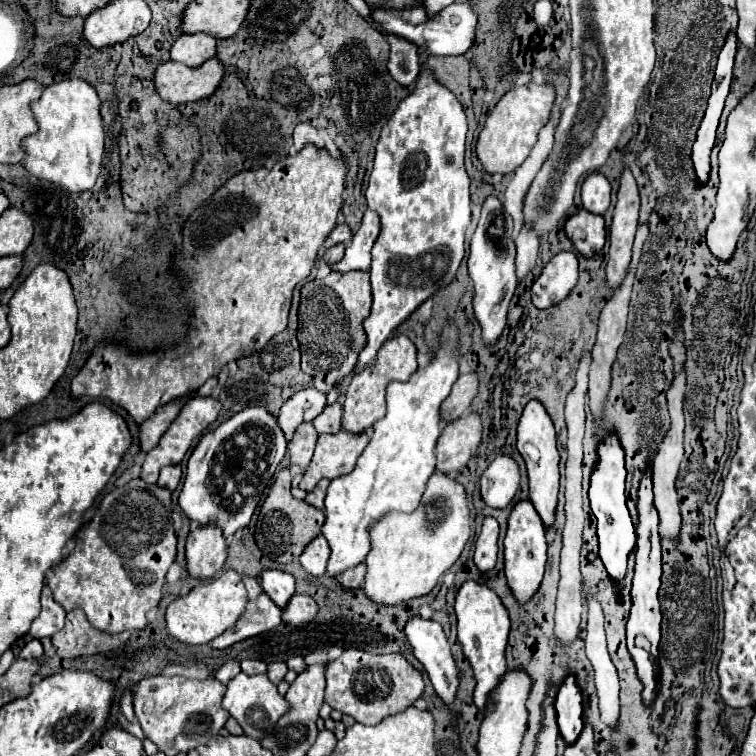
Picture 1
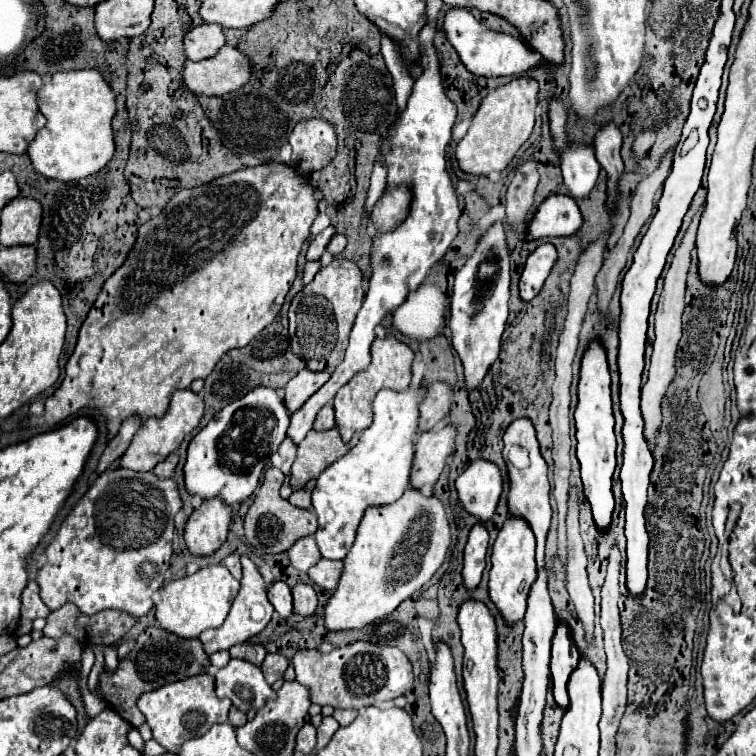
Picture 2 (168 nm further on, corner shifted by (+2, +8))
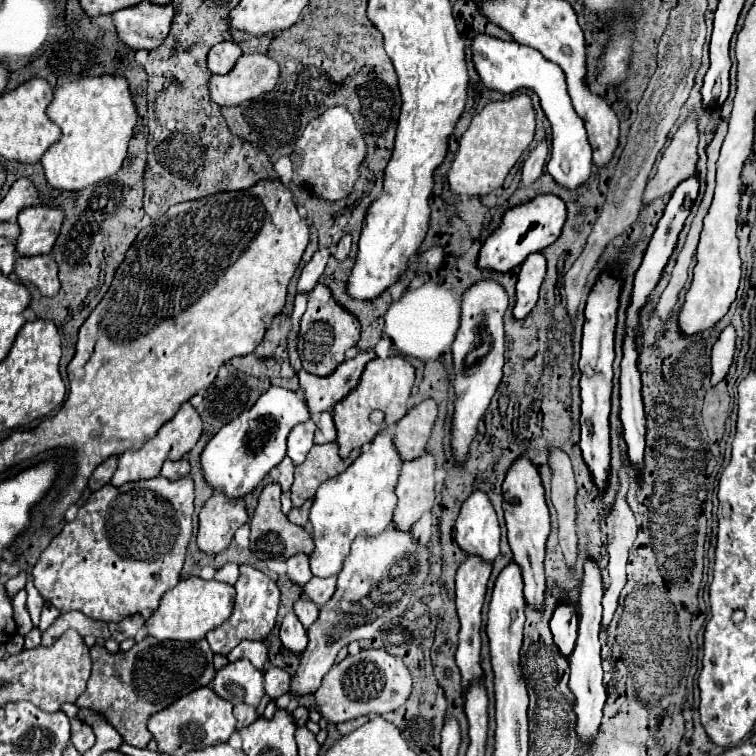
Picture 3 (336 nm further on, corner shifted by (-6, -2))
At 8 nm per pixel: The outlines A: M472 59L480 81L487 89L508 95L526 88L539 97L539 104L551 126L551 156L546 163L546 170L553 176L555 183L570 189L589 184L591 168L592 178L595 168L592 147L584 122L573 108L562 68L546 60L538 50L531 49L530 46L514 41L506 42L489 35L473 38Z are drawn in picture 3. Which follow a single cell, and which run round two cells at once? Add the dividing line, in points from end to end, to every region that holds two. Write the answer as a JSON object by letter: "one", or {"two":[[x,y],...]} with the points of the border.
{"A":"one"}

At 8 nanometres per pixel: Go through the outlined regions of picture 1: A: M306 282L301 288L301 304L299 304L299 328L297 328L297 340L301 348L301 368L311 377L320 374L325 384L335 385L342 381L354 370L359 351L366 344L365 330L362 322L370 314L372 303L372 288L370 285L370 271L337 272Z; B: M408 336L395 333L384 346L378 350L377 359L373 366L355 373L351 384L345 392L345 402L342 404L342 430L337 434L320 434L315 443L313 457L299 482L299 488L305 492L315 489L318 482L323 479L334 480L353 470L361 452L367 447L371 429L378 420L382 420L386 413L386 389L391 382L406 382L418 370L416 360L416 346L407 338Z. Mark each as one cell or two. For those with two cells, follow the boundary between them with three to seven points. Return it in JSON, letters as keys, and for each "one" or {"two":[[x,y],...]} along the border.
{"A":"one","B":{"two":[[342,429],[352,433],[368,432]]}}

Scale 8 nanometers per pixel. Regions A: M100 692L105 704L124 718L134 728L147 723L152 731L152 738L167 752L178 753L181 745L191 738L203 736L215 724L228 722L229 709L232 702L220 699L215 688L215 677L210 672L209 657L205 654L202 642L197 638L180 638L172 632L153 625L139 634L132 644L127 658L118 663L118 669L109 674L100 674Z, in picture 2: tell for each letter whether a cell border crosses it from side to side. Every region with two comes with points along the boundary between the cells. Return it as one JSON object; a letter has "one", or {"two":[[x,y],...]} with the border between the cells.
{"A":{"two":[[209,672],[196,673],[144,692],[137,699],[136,706],[146,721]]}}

